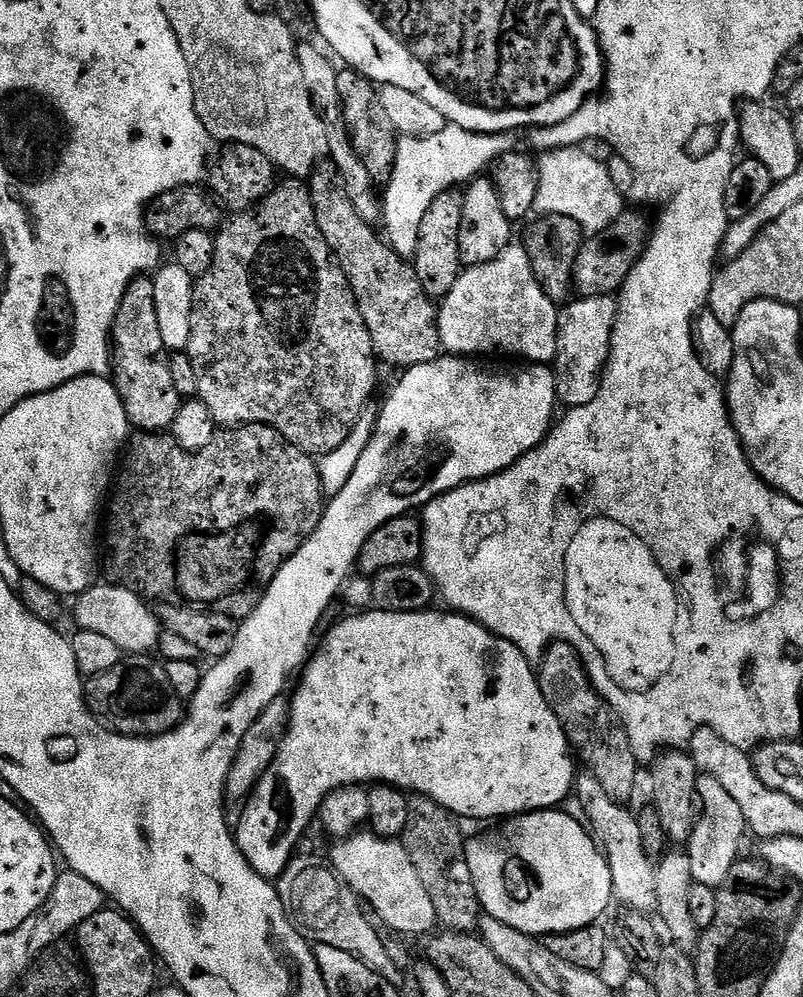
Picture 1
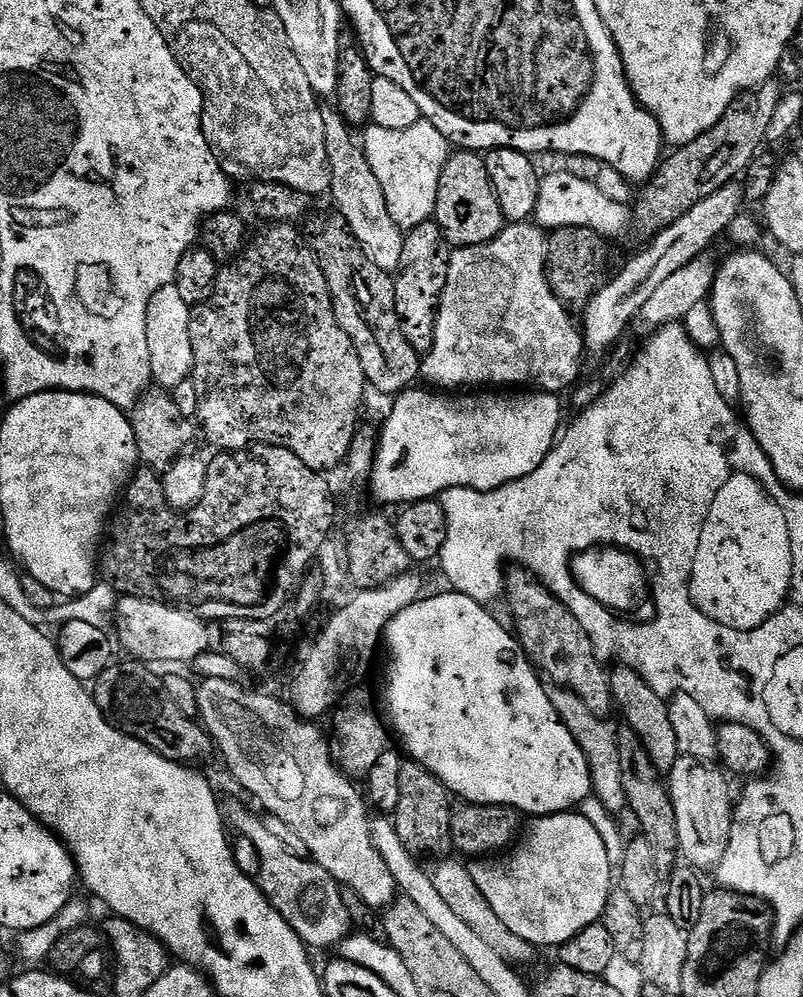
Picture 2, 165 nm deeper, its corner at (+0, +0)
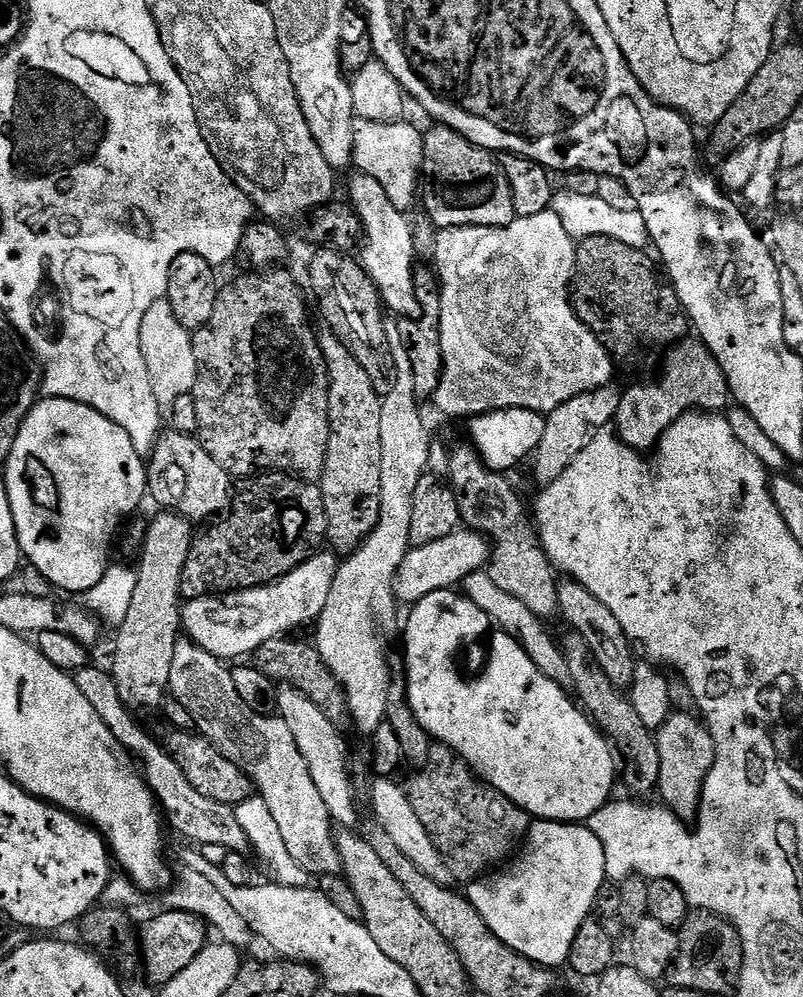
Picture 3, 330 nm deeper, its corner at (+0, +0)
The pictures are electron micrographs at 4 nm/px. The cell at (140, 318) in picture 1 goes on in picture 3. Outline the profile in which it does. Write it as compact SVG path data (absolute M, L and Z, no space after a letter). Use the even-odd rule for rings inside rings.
M175 430L165 431L152 446L152 454L147 461L148 491L164 510L171 510L177 516L185 516L193 522L211 521L229 511L234 499L233 477L210 454L195 435Z

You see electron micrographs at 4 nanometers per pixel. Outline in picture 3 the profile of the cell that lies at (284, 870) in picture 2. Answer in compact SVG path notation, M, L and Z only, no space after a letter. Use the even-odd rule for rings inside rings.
M89 666L75 673L74 679L78 690L82 690L82 694L86 694L86 702L90 702L90 706L94 706L94 710L98 710L98 718L102 718L102 722L106 722L110 734L114 734L116 741L132 755L144 781L156 795L156 802L160 805L167 823L169 820L188 839L185 841L196 846L221 844L230 852L247 853L249 851L246 833L242 831L242 826L238 826L235 807L222 802L214 802L211 798L198 794L198 790L194 790L194 786L190 786L190 782L186 782L186 774L182 774L182 770L178 770L178 762L174 762L174 758L163 748L161 741L157 737L155 740L146 729L136 725L136 720L132 717L135 715L122 702L120 691L114 682L111 671L104 669L103 672L100 668Z

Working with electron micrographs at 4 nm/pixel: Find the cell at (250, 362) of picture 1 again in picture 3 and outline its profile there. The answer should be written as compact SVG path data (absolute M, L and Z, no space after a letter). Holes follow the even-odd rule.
M264 270L259 274L240 274L244 276L238 277L233 284L228 284L225 288L223 285L216 293L214 314L210 314L210 322L206 322L206 326L195 329L192 345L198 366L198 378L194 382L191 396L194 398L195 408L198 409L196 432L200 445L207 450L210 458L214 458L214 462L218 462L218 466L225 468L233 477L248 475L251 477L253 474L264 474L271 470L291 474L308 482L316 482L324 472L326 446L330 438L328 367L320 349L317 329L312 329L312 324L308 321L308 304L304 301L304 292L296 285L295 278L284 271L288 270Z

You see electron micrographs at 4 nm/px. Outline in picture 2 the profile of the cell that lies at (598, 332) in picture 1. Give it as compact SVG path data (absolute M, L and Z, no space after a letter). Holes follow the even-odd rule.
M743 183L727 184L722 186L722 190L710 194L710 198L698 202L698 206L694 206L694 210L678 218L678 222L674 222L669 228L652 237L650 243L644 246L644 249L617 276L615 273L604 287L599 288L592 299L583 305L582 335L585 353L592 357L610 351L627 328L628 323L639 317L642 306L650 302L650 297L657 292L658 286L662 286L662 282L666 282L670 274L682 270L682 266L705 255L709 251L707 248L719 236L723 237L727 233L734 218L741 215L743 208L740 207L745 207L745 204Z

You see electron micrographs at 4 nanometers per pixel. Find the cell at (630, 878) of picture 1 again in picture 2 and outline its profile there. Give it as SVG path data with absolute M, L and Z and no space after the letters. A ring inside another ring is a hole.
M548 682L544 684L546 694L550 698L550 706L559 714L560 721L574 734L574 742L586 754L586 762L590 766L590 778L592 779L592 796L608 812L624 812L628 807L626 802L626 790L622 786L622 758L616 741L617 729L611 728L605 717L594 714L586 702L574 694L574 690L563 688L557 684Z

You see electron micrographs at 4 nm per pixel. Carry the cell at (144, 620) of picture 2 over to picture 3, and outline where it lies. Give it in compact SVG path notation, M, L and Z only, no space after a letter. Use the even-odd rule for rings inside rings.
M321 550L275 584L263 584L261 588L239 588L236 592L189 600L182 608L183 631L192 643L225 662L232 662L235 656L251 657L266 642L287 637L295 633L292 632L295 628L300 628L303 624L311 625L319 618L322 606L326 606L326 598L330 598L330 586L336 577L337 567L337 557L331 551Z

